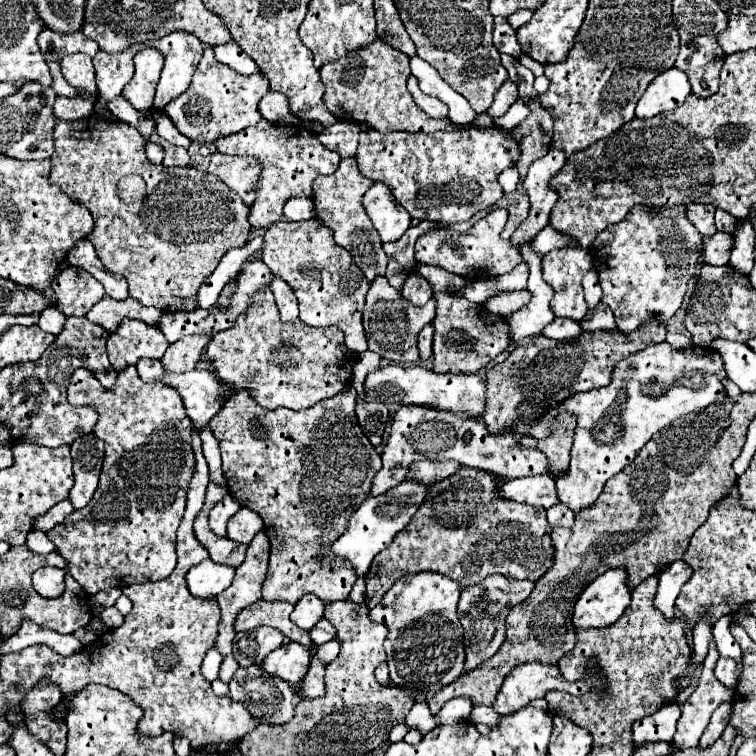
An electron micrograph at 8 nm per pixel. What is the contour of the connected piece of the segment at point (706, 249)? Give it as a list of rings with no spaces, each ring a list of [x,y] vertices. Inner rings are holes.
[[[717,232],[711,238],[707,238],[707,236],[703,238],[703,256],[701,258],[713,266],[725,266],[725,264],[729,264],[731,248],[733,248],[733,234]]]

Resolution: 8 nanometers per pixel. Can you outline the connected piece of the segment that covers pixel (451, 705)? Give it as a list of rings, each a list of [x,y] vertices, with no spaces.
[[[453,698],[449,700],[441,712],[435,716],[437,720],[437,726],[443,726],[443,724],[457,724],[461,720],[467,720],[469,714],[473,710],[473,702],[469,698]]]

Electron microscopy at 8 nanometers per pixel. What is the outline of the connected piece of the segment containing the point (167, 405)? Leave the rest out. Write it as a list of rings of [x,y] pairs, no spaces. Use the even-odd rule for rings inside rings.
[[[127,366],[125,370],[119,372],[119,376],[117,376],[117,380],[115,380],[115,384],[111,388],[103,388],[89,372],[83,372],[83,368],[81,368],[71,378],[71,384],[69,384],[69,402],[73,406],[93,406],[97,410],[99,420],[97,420],[97,424],[93,428],[93,434],[105,442],[105,460],[103,460],[99,488],[95,490],[95,496],[91,498],[91,502],[87,504],[87,508],[75,510],[71,516],[67,516],[67,520],[63,524],[57,524],[51,532],[47,532],[47,536],[57,546],[57,552],[67,560],[67,572],[89,594],[97,594],[99,590],[105,590],[105,588],[125,588],[125,586],[139,584],[139,582],[167,578],[175,570],[175,564],[177,564],[175,532],[177,532],[177,528],[181,524],[181,518],[183,518],[183,512],[185,512],[185,494],[187,494],[187,488],[189,488],[191,472],[195,470],[195,458],[193,458],[193,448],[191,448],[191,420],[187,420],[187,414],[183,412],[183,404],[181,404],[183,400],[179,400],[179,394],[175,394],[173,388],[167,388],[165,384],[143,384],[143,380],[139,380],[139,374],[135,372],[135,368],[133,366]]]

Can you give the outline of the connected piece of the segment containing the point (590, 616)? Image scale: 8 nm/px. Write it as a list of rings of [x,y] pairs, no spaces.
[[[611,570],[597,576],[579,596],[573,610],[575,628],[605,628],[611,626],[631,604],[631,590],[625,584],[623,570]]]

